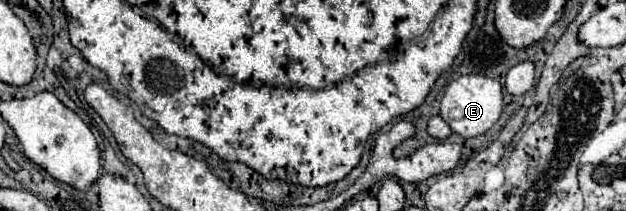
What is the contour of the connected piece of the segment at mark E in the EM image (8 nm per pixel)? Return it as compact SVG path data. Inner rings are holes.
M462 75L452 81L440 101L440 117L450 129L462 137L476 137L486 133L502 113L502 87L496 79L482 75Z

